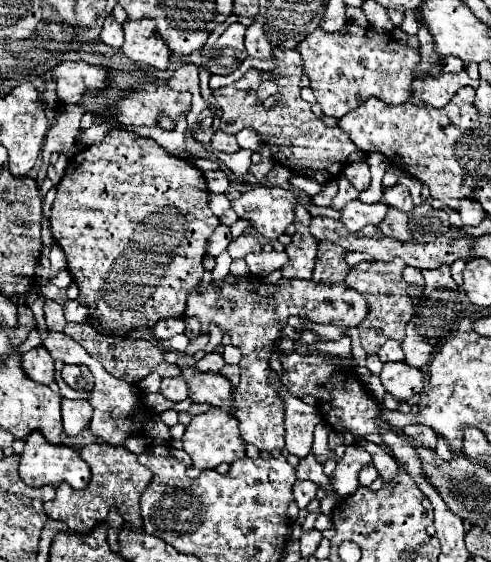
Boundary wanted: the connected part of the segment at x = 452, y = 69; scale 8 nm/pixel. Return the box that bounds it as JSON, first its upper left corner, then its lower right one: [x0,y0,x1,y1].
[442,57,465,73]

